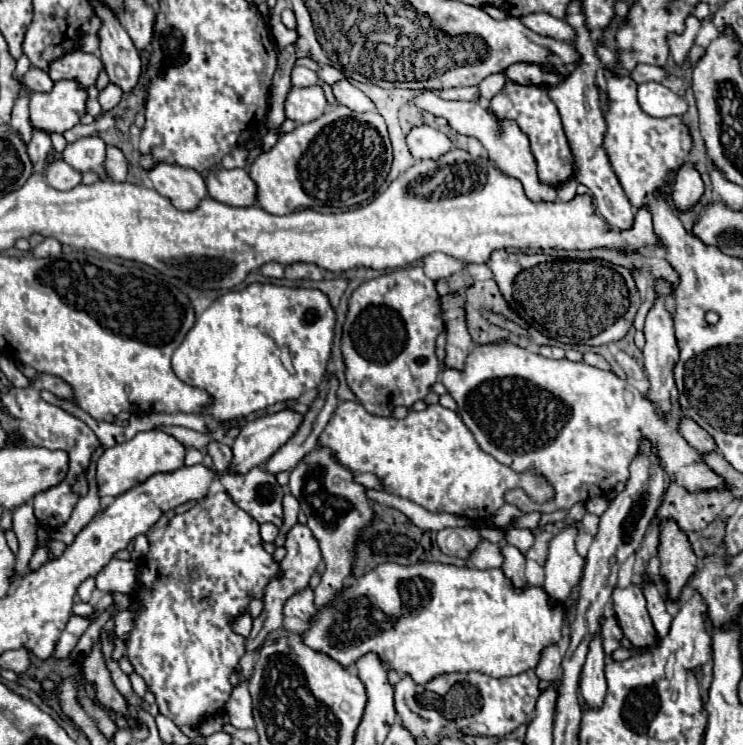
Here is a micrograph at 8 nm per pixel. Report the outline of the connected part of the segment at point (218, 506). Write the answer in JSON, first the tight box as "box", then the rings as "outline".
{"box":[125,491,281,727],"outline":[[[227,491],[197,501],[189,511],[171,517],[159,541],[149,543],[149,553],[139,565],[139,589],[133,601],[139,613],[133,629],[125,639],[127,659],[137,675],[147,683],[147,691],[155,695],[159,713],[169,717],[177,727],[199,727],[207,717],[219,715],[231,697],[229,683],[239,659],[245,655],[245,637],[235,633],[231,623],[243,615],[253,599],[263,599],[263,591],[273,577],[281,575],[279,563],[263,549],[259,523],[239,509]]]}

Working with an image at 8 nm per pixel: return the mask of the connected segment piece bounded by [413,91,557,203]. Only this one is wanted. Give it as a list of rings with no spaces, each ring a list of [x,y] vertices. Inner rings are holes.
[[[423,91],[419,93],[415,99],[415,105],[427,113],[433,113],[435,117],[445,117],[449,121],[449,125],[461,133],[461,135],[471,135],[477,137],[483,147],[487,149],[489,157],[495,159],[499,163],[499,167],[521,181],[525,195],[535,201],[535,203],[547,203],[547,201],[557,201],[557,191],[553,187],[547,187],[545,183],[539,183],[537,177],[537,167],[535,167],[535,157],[531,155],[527,137],[519,131],[519,127],[515,127],[515,123],[499,123],[499,119],[495,119],[495,115],[491,115],[491,111],[487,111],[485,107],[481,107],[477,101],[445,101],[441,97],[437,97],[431,91]]]

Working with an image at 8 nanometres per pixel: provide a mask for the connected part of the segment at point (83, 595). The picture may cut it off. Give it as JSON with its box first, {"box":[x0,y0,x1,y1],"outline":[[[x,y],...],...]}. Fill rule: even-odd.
{"box":[77,577,95,603],"outline":[[[87,577],[87,579],[79,585],[79,589],[77,589],[77,597],[87,603],[87,601],[91,599],[93,589],[95,589],[95,577]]]}

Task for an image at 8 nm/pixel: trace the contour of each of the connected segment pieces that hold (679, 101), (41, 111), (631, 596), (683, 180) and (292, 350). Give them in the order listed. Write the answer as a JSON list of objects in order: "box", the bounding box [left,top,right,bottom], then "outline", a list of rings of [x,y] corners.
[{"box":[639,81,687,117],"outline":[[[655,81],[639,85],[639,105],[651,117],[685,115],[687,111],[687,101],[681,95]]]},{"box":[31,79,89,133],"outline":[[[61,79],[53,83],[53,89],[47,93],[31,93],[31,123],[47,133],[63,133],[79,123],[79,119],[87,113],[89,93],[75,79]]]},{"box":[613,585,659,649],"outline":[[[629,585],[625,589],[613,591],[613,609],[619,619],[619,625],[623,627],[625,637],[631,641],[633,649],[651,647],[655,649],[659,645],[657,631],[651,623],[645,595],[637,585]]]},{"box":[673,163,705,213],"outline":[[[683,163],[681,165],[673,191],[675,191],[673,193],[673,203],[683,213],[689,211],[691,207],[695,207],[695,203],[703,197],[705,185],[703,185],[701,173],[695,169],[693,163]]]},{"box":[173,283,337,421],"outline":[[[251,283],[241,291],[229,291],[217,297],[215,303],[197,317],[193,329],[173,353],[173,371],[185,383],[211,393],[213,405],[207,407],[203,415],[209,415],[217,421],[245,417],[279,401],[299,399],[305,391],[317,389],[321,385],[331,355],[335,319],[337,315],[329,303],[329,297],[319,289]]]}]

